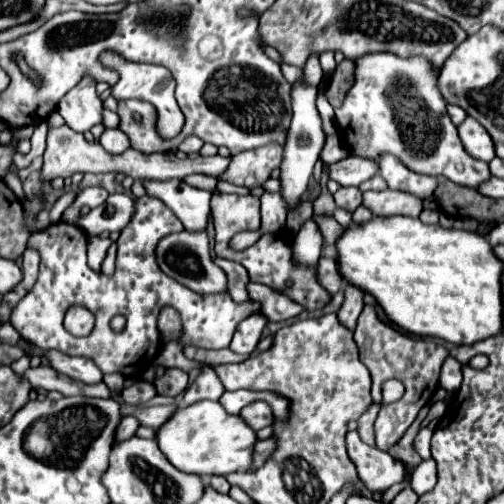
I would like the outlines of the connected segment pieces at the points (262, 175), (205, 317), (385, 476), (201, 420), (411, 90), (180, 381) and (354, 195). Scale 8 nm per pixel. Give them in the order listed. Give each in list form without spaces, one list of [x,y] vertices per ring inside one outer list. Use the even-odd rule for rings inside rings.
[[[278,143],[244,151],[232,157],[228,169],[222,173],[222,179],[248,189],[260,187],[270,177],[270,171],[280,167],[280,161],[282,161],[282,147]]]
[[[148,195],[136,199],[136,213],[118,239],[116,273],[112,277],[96,273],[88,267],[87,233],[82,227],[60,221],[32,233],[28,247],[40,253],[40,277],[34,289],[14,307],[10,323],[18,329],[24,341],[30,341],[40,349],[58,349],[72,357],[88,357],[94,359],[102,373],[122,373],[124,377],[138,377],[154,363],[160,349],[160,333],[156,327],[158,311],[166,305],[176,307],[182,317],[184,345],[202,349],[228,347],[238,323],[260,311],[262,305],[256,301],[234,303],[228,293],[200,295],[162,273],[154,257],[154,247],[162,237],[180,231],[184,231],[182,223],[174,217],[174,213],[170,213],[170,209],[166,209],[166,205],[162,205],[162,201]],[[72,305],[82,305],[96,317],[94,331],[88,337],[74,337],[64,329],[62,321]],[[114,315],[126,317],[124,331],[120,333],[110,327],[110,319]]]
[[[356,431],[348,433],[346,445],[358,477],[370,491],[384,491],[406,477],[406,465],[402,465],[402,461],[394,461],[386,451],[366,445]]]
[[[198,401],[194,405],[178,407],[156,431],[156,441],[166,459],[184,473],[228,475],[250,469],[256,433],[242,421],[240,415],[226,413],[218,401]]]
[[[370,53],[366,57],[358,57],[354,67],[354,85],[350,87],[342,107],[336,109],[336,125],[342,127],[338,129],[338,135],[342,137],[350,155],[372,161],[380,161],[382,155],[394,155],[414,173],[432,177],[444,175],[450,181],[472,189],[490,179],[488,165],[464,151],[458,131],[446,113],[446,101],[438,89],[438,73],[442,67],[434,69],[426,57],[398,57],[396,53]]]
[[[166,369],[162,377],[158,377],[154,381],[158,395],[170,395],[176,397],[178,393],[182,393],[188,385],[188,375],[182,369]]]
[[[340,187],[334,193],[334,201],[336,201],[336,207],[342,207],[354,213],[354,209],[362,203],[362,191],[358,187]]]

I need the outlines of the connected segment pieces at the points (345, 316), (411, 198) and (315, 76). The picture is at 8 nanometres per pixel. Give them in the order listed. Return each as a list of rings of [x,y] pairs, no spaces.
[[[346,285],[346,299],[344,299],[344,305],[342,305],[342,307],[338,309],[338,313],[336,313],[338,319],[340,319],[340,323],[342,323],[344,327],[348,327],[350,331],[356,329],[356,319],[358,319],[362,307],[364,307],[362,295],[364,295],[362,291],[358,291],[358,289]]]
[[[366,191],[364,193],[364,205],[374,215],[410,215],[418,217],[422,211],[422,199],[416,195],[404,193],[404,191]]]
[[[316,53],[308,57],[308,61],[304,65],[304,75],[306,75],[304,79],[310,81],[310,85],[318,85],[320,83],[320,79],[322,79],[322,67],[320,67],[320,59],[318,59]]]

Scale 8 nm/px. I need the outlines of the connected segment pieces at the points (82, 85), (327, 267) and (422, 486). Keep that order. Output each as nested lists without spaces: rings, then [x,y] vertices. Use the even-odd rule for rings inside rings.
[[[84,77],[70,93],[62,97],[56,109],[66,125],[78,133],[84,133],[92,125],[102,123],[103,102],[96,92],[96,81]]]
[[[330,257],[320,259],[316,277],[318,277],[318,283],[320,283],[330,295],[334,295],[334,293],[338,291],[338,285],[342,285],[342,277],[338,275],[336,259],[334,259],[334,257],[332,257],[332,259],[330,259]]]
[[[426,459],[410,475],[410,485],[418,495],[422,495],[422,493],[430,491],[436,485],[436,479],[438,479],[436,477],[436,461],[434,459]]]

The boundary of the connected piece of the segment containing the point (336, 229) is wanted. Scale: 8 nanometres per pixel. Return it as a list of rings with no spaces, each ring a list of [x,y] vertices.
[[[316,217],[314,221],[320,225],[320,231],[324,233],[324,239],[328,243],[328,249],[334,249],[334,243],[340,237],[342,227],[334,221],[334,217]]]

